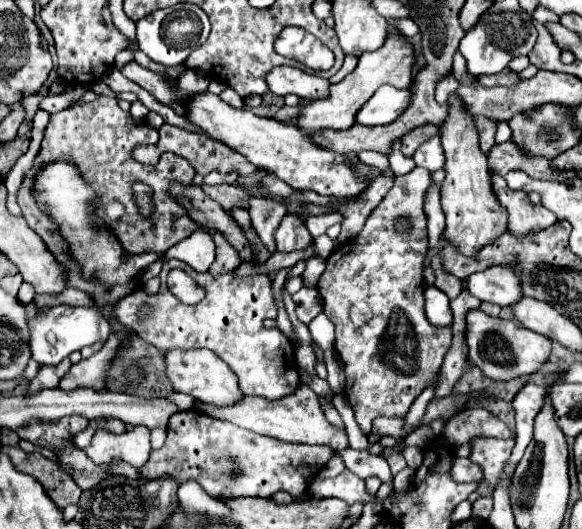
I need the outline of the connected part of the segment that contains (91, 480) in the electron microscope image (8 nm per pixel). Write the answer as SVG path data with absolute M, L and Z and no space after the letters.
M70 415L70 417L66 417L66 423L56 421L56 423L44 423L44 425L26 425L26 427L20 427L16 433L18 433L20 439L30 441L32 445L36 445L36 447L40 447L40 449L52 451L52 453L56 455L58 467L60 467L62 471L70 473L72 479L76 481L76 485L78 485L82 491L88 491L88 489L96 487L102 479L110 477L112 465L116 465L116 463L120 463L120 461L116 459L116 461L112 461L110 465L96 465L96 463L92 463L92 461L88 459L88 455L86 455L82 449L78 449L78 447L74 445L74 437L76 437L80 431L84 431L86 427L88 427L88 421L86 421L84 417Z

